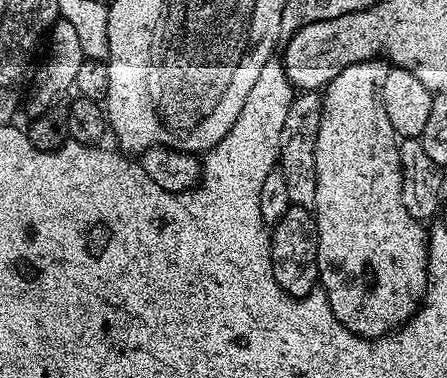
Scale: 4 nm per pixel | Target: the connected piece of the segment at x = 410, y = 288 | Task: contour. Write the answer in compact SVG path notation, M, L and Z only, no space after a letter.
M373 58L357 64L346 66L342 74L338 74L322 90L322 126L318 126L318 146L316 147L316 177L318 190L314 194L316 207L314 215L318 226L318 270L320 271L319 287L326 294L332 307L334 318L346 326L355 336L364 336L367 340L377 340L379 336L387 336L408 323L416 314L417 308L424 302L424 294L428 290L428 232L419 220L410 218L406 206L402 206L402 166L400 165L400 146L394 126L390 126L390 118L386 118L386 110L382 107L380 84L386 82L389 65L383 59Z

